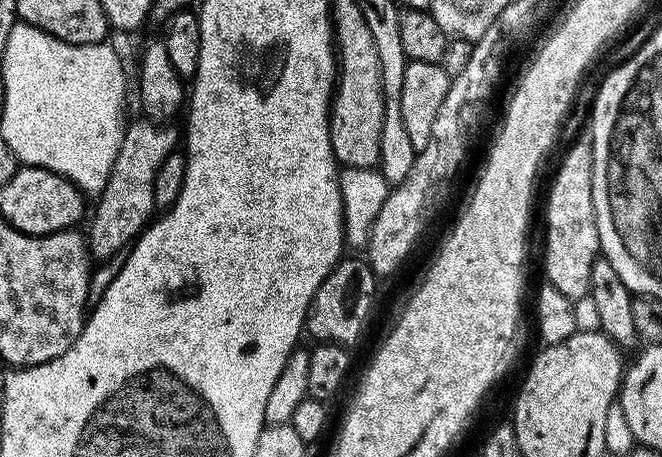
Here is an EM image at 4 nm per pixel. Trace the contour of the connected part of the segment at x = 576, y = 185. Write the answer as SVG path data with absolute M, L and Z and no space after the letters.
M580 140L564 156L548 192L548 249L544 252L547 283L573 302L589 295L590 266L601 255L592 197L592 141Z

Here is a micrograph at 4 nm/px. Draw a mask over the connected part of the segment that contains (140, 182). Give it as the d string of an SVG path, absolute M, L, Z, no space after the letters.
M139 119L133 124L131 121L124 129L118 158L114 158L114 166L110 166L110 178L106 178L106 186L98 193L97 200L100 201L96 204L96 213L92 216L92 225L86 229L87 251L96 262L106 261L125 251L148 227L157 211L154 204L155 175L163 160L178 148L171 123Z

